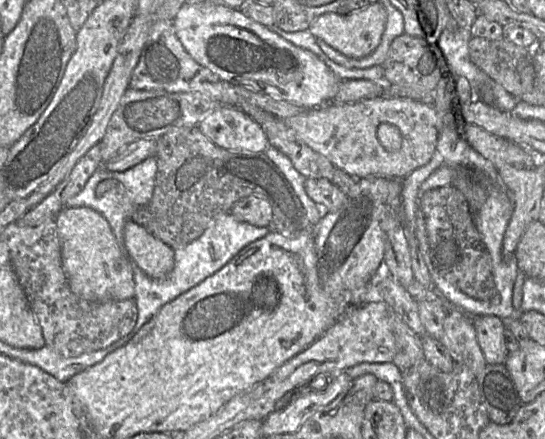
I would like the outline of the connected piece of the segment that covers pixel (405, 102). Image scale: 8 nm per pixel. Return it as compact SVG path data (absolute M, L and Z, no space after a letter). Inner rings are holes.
M381 96L345 104L330 102L282 121L310 148L357 180L376 176L403 179L430 161L441 130L441 118L432 104L396 96ZM382 123L393 125L399 130L402 141L398 151L387 151L377 140L376 130Z

